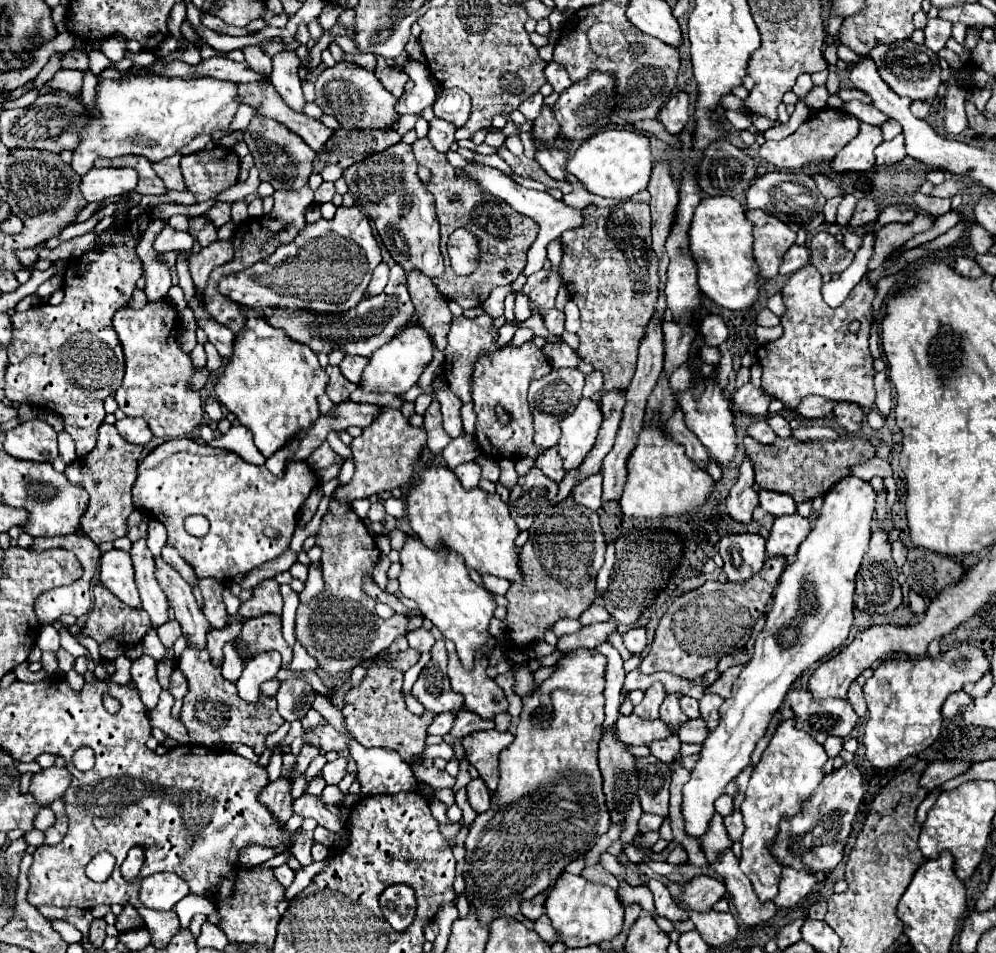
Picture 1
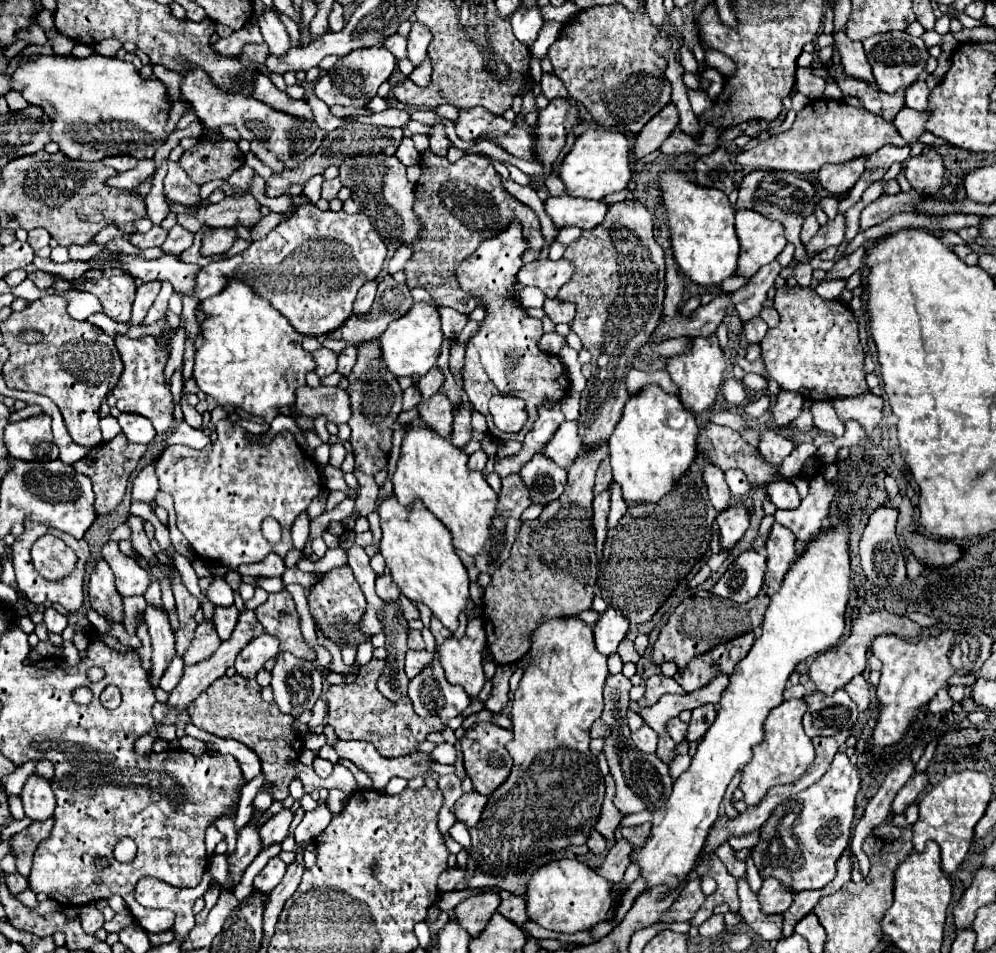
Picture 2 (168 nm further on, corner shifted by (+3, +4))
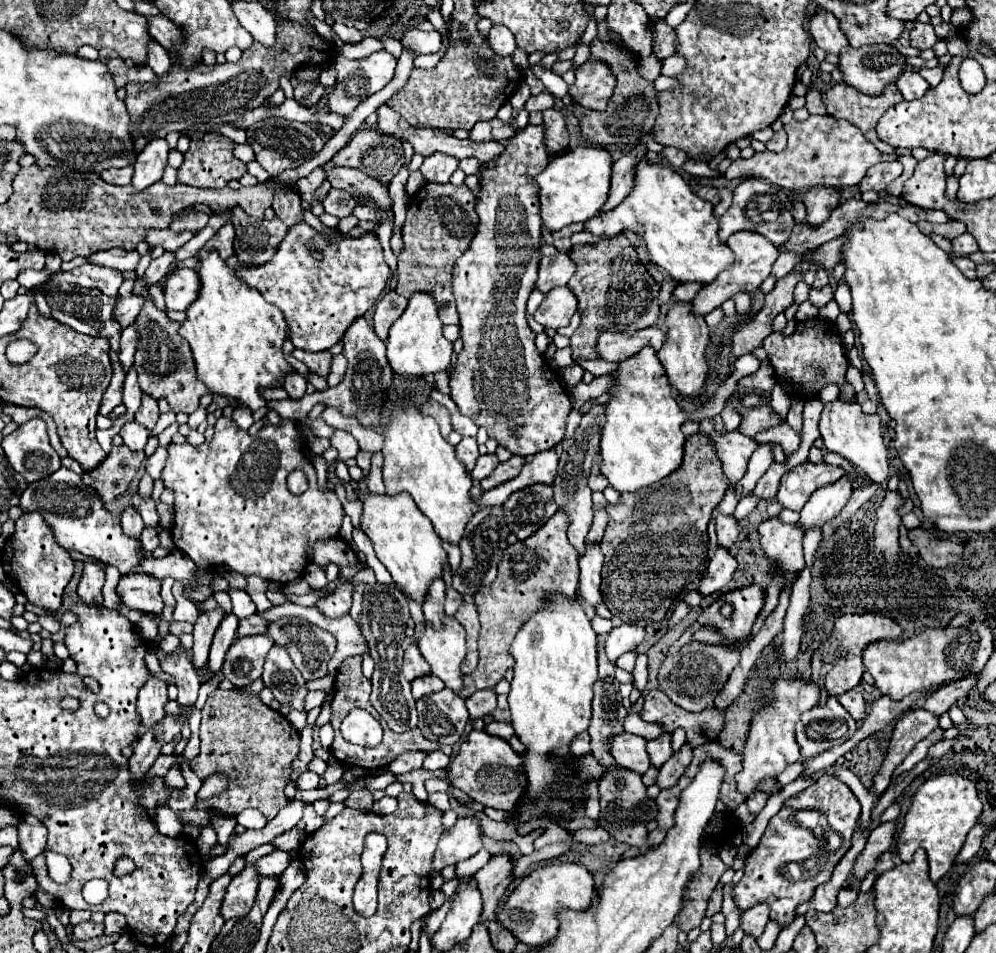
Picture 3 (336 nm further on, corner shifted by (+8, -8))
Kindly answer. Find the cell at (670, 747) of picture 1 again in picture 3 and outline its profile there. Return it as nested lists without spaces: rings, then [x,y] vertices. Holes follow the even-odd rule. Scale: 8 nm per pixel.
[[[618,734],[610,742],[610,754],[614,760],[628,770],[634,770],[638,774],[644,774],[650,768],[648,752],[646,752],[646,740],[636,734]]]

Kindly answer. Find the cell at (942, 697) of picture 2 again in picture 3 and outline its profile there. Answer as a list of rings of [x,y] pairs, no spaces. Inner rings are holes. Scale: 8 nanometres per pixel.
[[[920,708],[904,712],[902,718],[896,722],[886,758],[880,770],[874,774],[874,790],[882,794],[890,786],[896,766],[902,764],[902,760],[912,752],[912,748],[936,728],[938,728],[938,716]]]

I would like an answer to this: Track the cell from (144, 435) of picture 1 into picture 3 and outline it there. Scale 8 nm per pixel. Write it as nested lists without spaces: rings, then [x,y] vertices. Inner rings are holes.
[[[126,422],[120,428],[120,436],[130,450],[144,450],[148,440],[148,430],[142,428],[138,422]]]

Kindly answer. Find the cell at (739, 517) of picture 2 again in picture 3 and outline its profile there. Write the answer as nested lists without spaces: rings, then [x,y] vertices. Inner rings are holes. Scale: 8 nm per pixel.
[[[724,548],[716,550],[712,560],[708,562],[706,576],[700,580],[698,592],[702,596],[710,596],[714,592],[720,592],[732,580],[734,570],[736,570],[736,558]]]

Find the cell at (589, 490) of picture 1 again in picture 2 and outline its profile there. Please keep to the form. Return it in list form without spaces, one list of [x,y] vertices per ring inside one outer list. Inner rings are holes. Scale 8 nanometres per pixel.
[[[603,460],[597,468],[597,478],[595,478],[595,496],[603,492],[603,488],[607,490],[607,486],[611,484],[611,466],[609,460]]]

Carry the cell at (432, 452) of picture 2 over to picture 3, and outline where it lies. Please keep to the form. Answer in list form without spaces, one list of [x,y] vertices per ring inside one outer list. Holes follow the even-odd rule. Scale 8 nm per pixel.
[[[406,390],[394,400],[390,422],[384,430],[384,486],[388,496],[408,492],[418,508],[430,518],[436,534],[442,540],[458,544],[468,520],[476,512],[470,500],[472,478],[464,464],[456,458],[454,446],[450,446],[438,430],[436,420],[422,416],[410,402],[410,392]]]

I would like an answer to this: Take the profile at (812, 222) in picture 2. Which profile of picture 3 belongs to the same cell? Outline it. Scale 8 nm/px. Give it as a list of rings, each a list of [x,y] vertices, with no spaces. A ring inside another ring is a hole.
[[[780,252],[780,256],[778,256],[778,260],[774,262],[774,266],[772,266],[772,276],[776,278],[776,280],[780,280],[780,278],[784,278],[788,272],[790,272],[790,268],[794,268],[794,264],[798,262],[798,260],[802,260],[798,254],[788,254],[788,252]]]

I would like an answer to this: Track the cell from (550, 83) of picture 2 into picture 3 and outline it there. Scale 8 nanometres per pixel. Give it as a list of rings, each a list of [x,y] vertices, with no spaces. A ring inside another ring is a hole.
[[[548,108],[542,112],[544,114],[544,146],[548,150],[550,156],[562,154],[568,150],[568,130],[564,124],[564,116],[562,112],[558,112],[556,108]]]

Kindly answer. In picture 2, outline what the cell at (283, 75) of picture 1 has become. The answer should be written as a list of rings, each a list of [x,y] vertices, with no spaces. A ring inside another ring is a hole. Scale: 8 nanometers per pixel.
[[[273,10],[265,12],[259,18],[259,28],[261,28],[261,34],[263,34],[267,46],[269,46],[269,52],[277,58],[283,58],[291,48],[291,38]]]

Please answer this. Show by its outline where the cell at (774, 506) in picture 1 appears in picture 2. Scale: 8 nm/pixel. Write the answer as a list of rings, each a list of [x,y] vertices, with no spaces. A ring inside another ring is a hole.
[[[771,482],[767,486],[767,496],[777,508],[797,508],[801,504],[801,498],[797,494],[797,488],[793,482]]]

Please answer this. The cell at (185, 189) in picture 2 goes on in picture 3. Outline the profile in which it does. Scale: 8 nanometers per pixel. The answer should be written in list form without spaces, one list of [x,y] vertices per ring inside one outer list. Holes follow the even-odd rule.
[[[188,212],[188,214],[180,214],[172,224],[170,224],[170,230],[174,232],[184,232],[184,230],[190,230],[190,232],[200,232],[206,224],[208,224],[208,214],[202,214],[202,212]]]

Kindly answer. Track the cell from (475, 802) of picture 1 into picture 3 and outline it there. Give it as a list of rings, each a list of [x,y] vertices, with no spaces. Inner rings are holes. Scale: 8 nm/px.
[[[458,818],[458,822],[440,836],[438,848],[434,852],[432,874],[440,872],[450,864],[456,866],[460,860],[474,856],[480,848],[482,848],[482,836],[478,822],[472,818]]]

